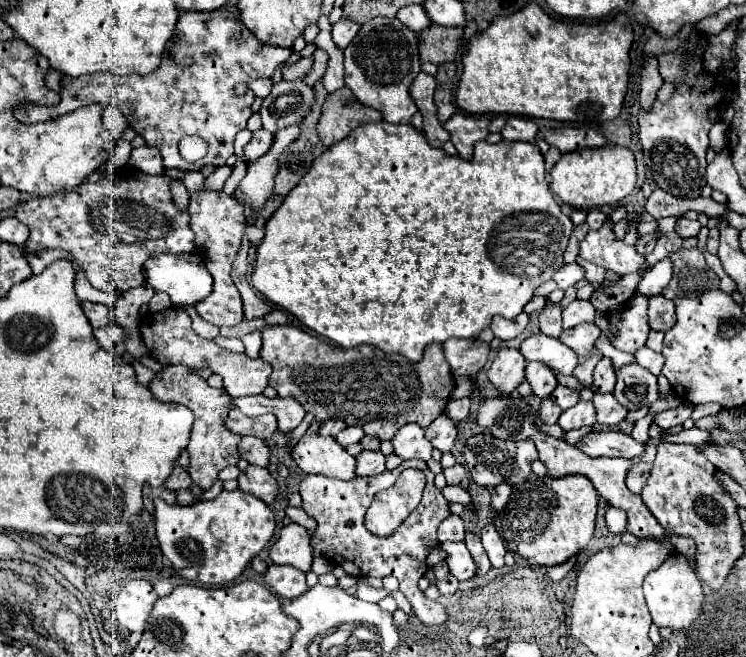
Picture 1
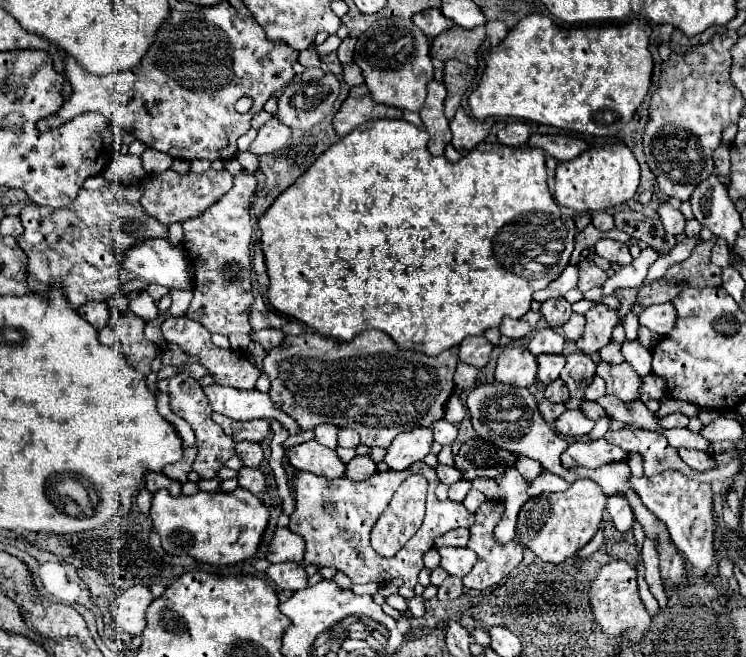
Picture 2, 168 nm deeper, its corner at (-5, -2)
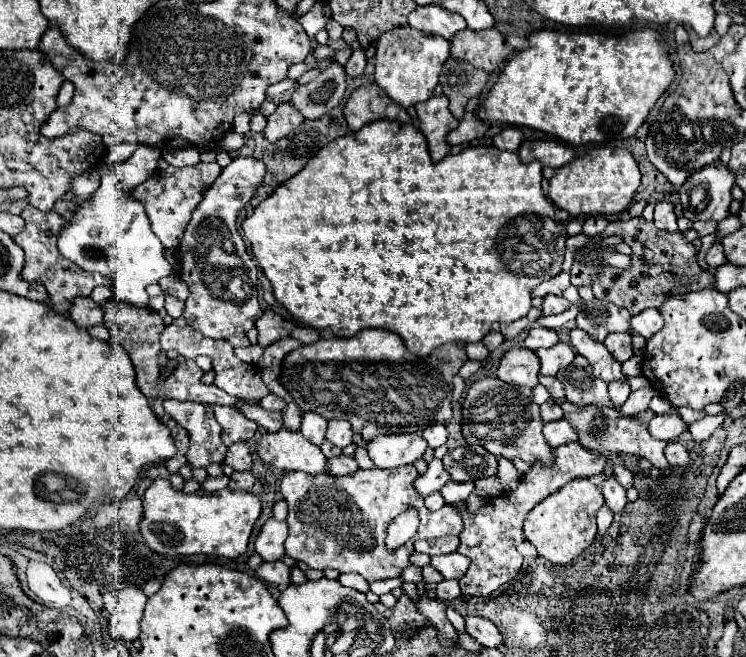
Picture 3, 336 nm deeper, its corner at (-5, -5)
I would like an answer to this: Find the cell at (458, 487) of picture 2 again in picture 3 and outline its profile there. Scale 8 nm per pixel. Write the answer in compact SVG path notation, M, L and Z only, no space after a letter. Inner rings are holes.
M450 480L444 486L444 490L440 490L440 494L444 496L446 504L458 504L458 502L464 502L468 498L468 494L472 492L472 488L474 488L474 482L462 482L460 484L460 482Z

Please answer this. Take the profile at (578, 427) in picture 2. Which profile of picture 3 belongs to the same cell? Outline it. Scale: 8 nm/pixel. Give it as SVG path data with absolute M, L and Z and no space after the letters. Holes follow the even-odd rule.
M556 420L552 424L544 424L544 438L552 448L558 448L562 444L578 442L578 430L568 420Z

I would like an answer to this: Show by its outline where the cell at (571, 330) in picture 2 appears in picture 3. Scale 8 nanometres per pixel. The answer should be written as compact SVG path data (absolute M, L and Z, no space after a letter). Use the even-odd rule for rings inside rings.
M580 328L570 330L570 342L584 358L588 358L596 378L604 380L606 384L616 382L616 380L620 380L620 382L626 380L626 376L622 374L622 364L616 362L616 358L612 358L612 354L606 350L606 346L594 342L584 330L580 330Z

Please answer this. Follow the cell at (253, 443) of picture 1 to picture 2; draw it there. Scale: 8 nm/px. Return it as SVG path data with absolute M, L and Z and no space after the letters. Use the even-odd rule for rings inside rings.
M238 441L234 445L236 449L236 455L242 459L242 463L246 467L258 467L260 461L262 461L262 447L260 443L250 443L250 441Z

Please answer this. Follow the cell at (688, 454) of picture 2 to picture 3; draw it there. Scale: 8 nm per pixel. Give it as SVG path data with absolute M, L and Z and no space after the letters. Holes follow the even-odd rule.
M670 442L670 446L664 450L664 454L672 466L688 466L688 462L690 462L688 450L680 442Z

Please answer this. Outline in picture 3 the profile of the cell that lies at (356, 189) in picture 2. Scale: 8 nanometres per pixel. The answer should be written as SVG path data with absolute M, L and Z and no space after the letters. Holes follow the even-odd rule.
M376 120L362 126L358 132L346 134L336 142L326 144L314 158L272 194L260 202L252 216L242 222L244 236L252 246L252 254L260 262L266 278L274 288L276 300L302 324L316 330L332 330L338 338L352 338L364 328L392 330L404 340L404 346L416 356L428 356L446 342L480 342L494 322L514 322L528 314L532 290L552 276L562 272L566 252L566 222L560 222L554 214L552 202L542 190L542 166L540 162L524 164L516 152L498 150L496 146L468 146L460 154L448 154L440 162L432 162L424 134L412 124Z

